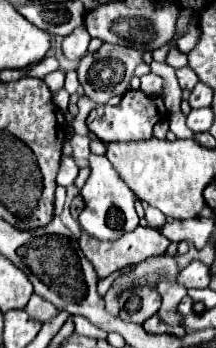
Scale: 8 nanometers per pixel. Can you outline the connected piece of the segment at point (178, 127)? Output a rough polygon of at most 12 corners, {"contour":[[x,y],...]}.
{"contour":[[185,114],[169,116],[171,132],[177,138],[193,138],[195,132],[187,128]]}

